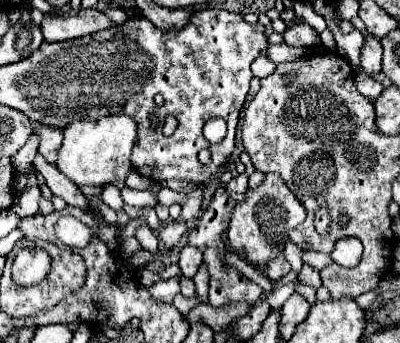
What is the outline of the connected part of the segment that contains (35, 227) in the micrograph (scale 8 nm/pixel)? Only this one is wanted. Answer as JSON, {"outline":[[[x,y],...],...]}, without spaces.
{"outline":[[[53,211],[53,213],[49,213],[49,215],[33,215],[33,217],[21,217],[19,219],[19,229],[23,231],[23,235],[27,237],[27,239],[45,239],[45,241],[49,241],[49,243],[55,243],[55,245],[61,245],[59,241],[57,241],[57,237],[55,237],[55,223],[57,223],[57,219],[61,217],[61,213],[57,213],[57,211]]]}

